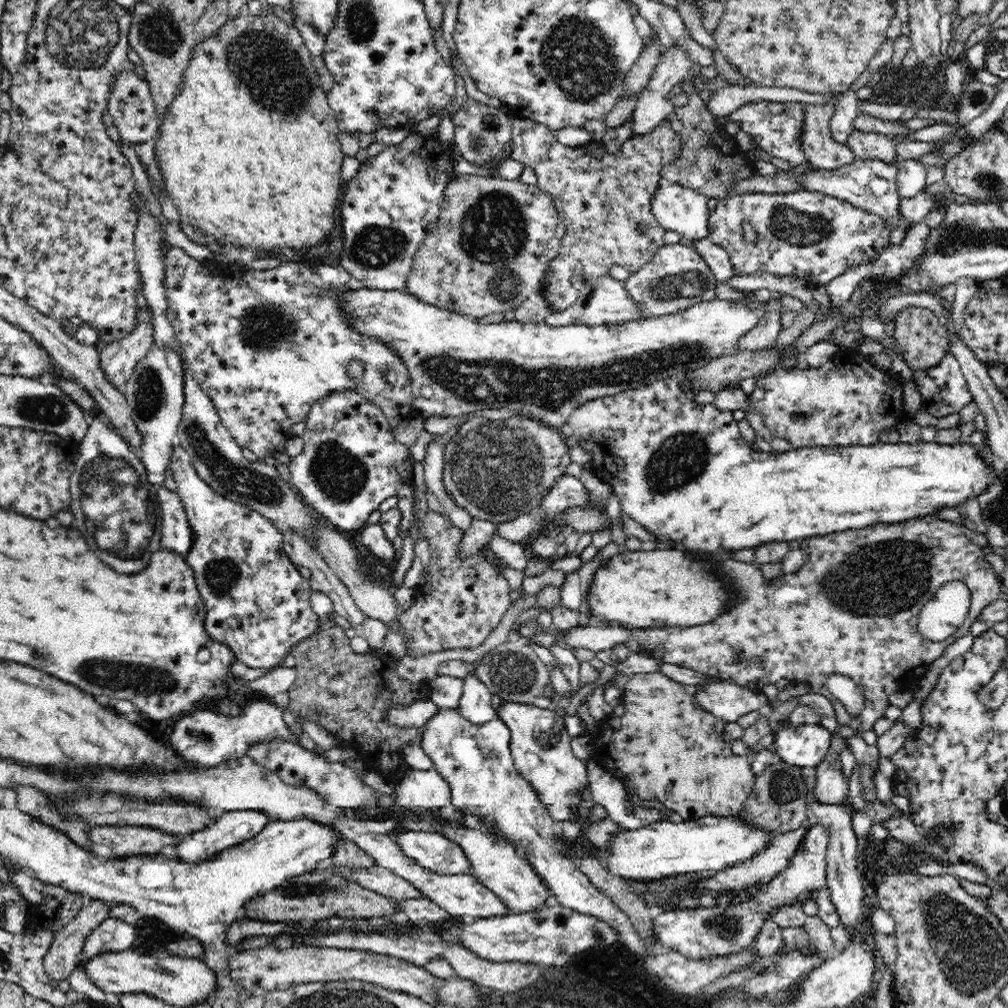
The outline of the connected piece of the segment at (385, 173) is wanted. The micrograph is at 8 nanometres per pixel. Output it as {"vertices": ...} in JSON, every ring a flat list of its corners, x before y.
{"vertices":[[411,132,397,146,388,146,378,156,369,157,361,164,361,170,346,182,346,194,340,206,344,231,344,244,340,265,352,278,361,280,365,288,400,291,407,286,408,276,415,267,415,256,424,240,439,222,440,208,452,180,458,176,454,170,452,154,455,144,442,144,436,136,419,136]]}

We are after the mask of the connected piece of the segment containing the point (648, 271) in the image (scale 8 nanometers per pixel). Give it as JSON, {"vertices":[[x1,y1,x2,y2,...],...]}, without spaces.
{"vertices":[[682,241,676,244,665,244,652,258,651,263,630,275,624,285,628,295,642,309,640,319,648,319,676,313,700,302,716,299,717,281,708,267,706,257,694,244]]}

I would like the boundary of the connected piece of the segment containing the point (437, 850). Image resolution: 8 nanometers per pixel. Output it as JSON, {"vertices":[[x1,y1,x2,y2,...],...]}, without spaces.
{"vertices":[[413,829,412,832,400,832,396,835,396,841,406,856,434,874,470,875,474,870,462,845,442,833]]}

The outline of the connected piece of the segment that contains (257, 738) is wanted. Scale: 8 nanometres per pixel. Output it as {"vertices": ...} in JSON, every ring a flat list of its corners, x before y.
{"vertices":[[265,698,250,701,239,707,237,714,223,715,211,709,200,709,192,716,182,716,176,720,168,741,178,750,178,756,192,765,204,767,218,766,222,762,234,760,248,754,248,749,260,742,284,739,299,744,299,740,282,719,282,711,274,702]]}

